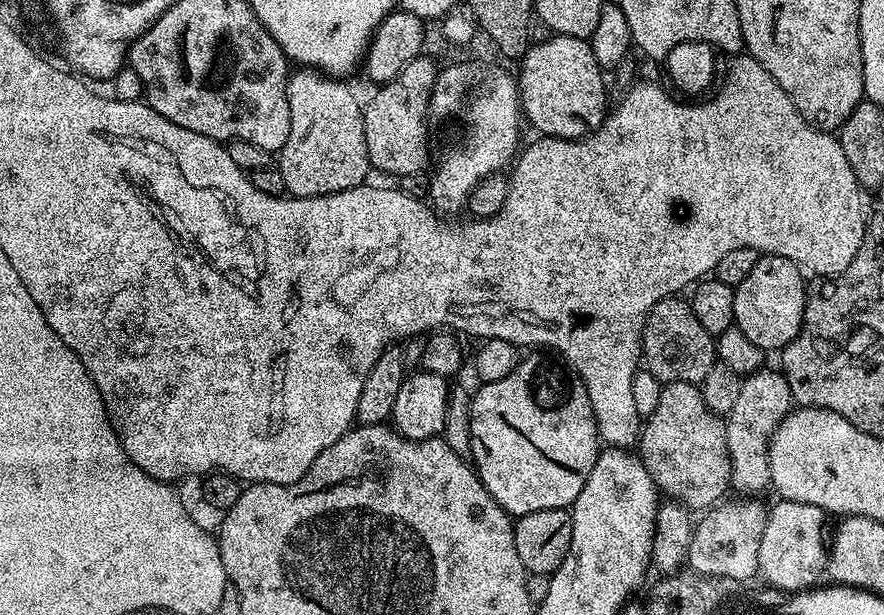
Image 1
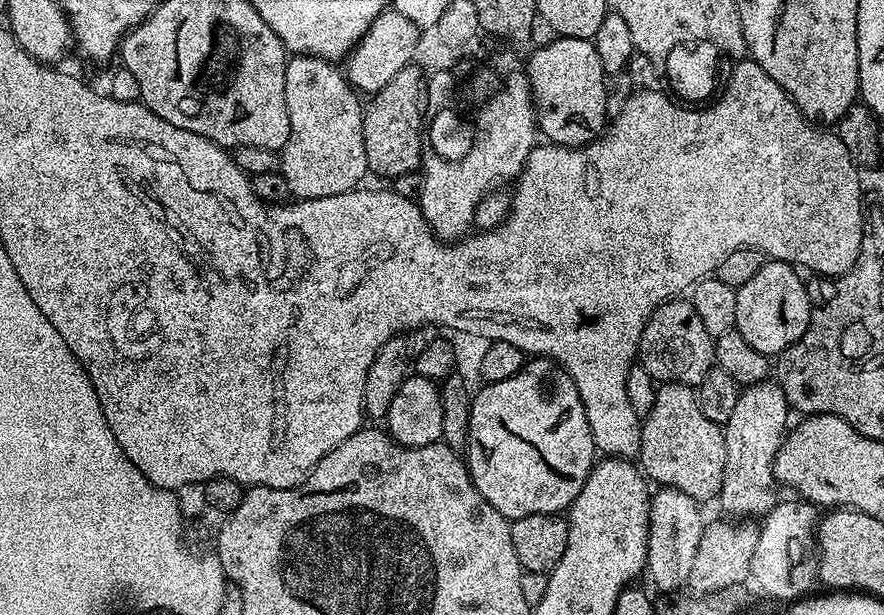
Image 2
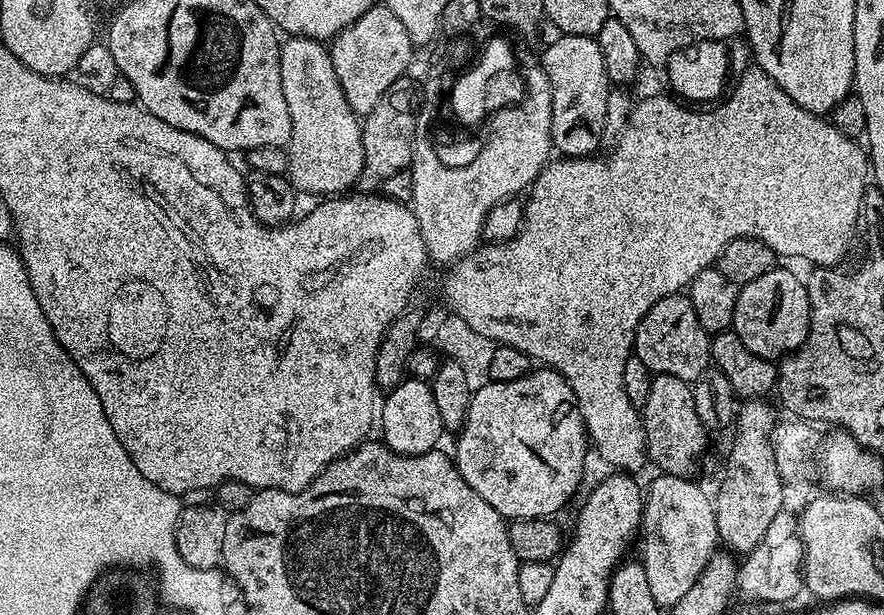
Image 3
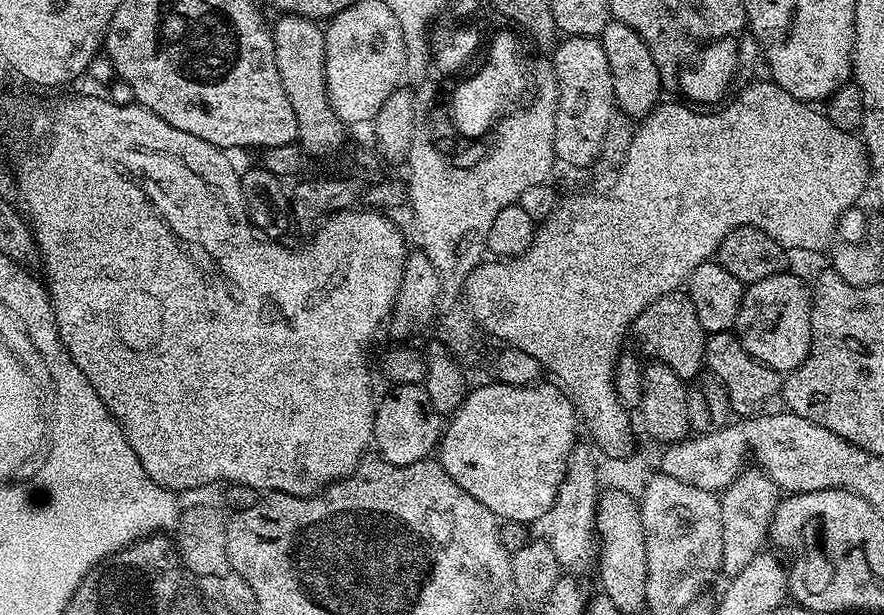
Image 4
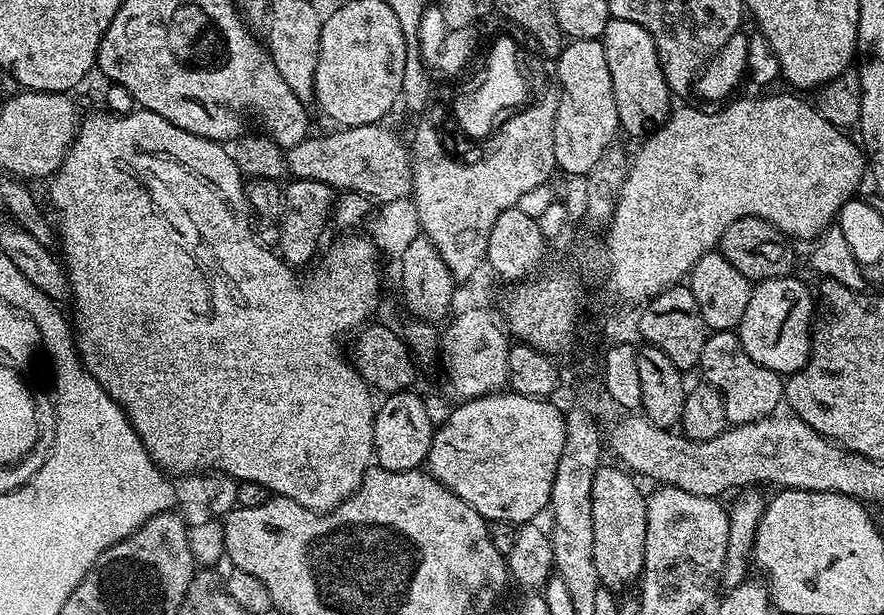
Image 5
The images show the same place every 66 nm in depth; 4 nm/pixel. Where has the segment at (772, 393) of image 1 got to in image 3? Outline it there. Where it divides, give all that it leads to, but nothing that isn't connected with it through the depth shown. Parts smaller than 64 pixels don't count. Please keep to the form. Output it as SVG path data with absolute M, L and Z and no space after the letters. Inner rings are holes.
M767 399L745 400L739 405L734 429L736 432L732 440L732 446L726 458L722 480L717 494L714 494L715 520L717 524L719 541L730 548L733 553L740 552L739 555L747 555L752 552L754 546L762 540L766 530L770 528L770 523L784 510L784 481L778 474L777 463L774 462L772 448L772 432L778 423L778 417L772 413L772 408L768 405Z

